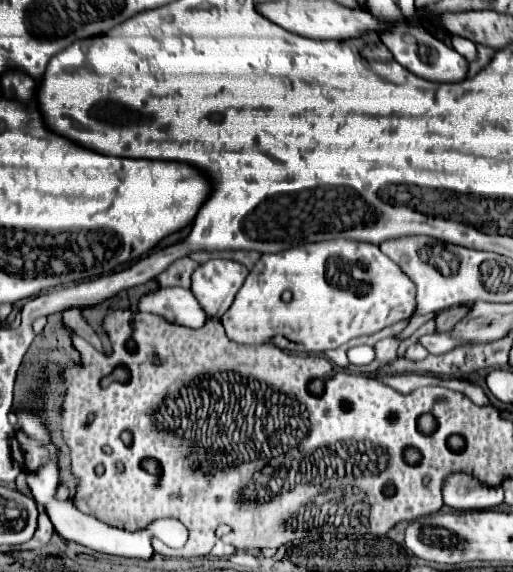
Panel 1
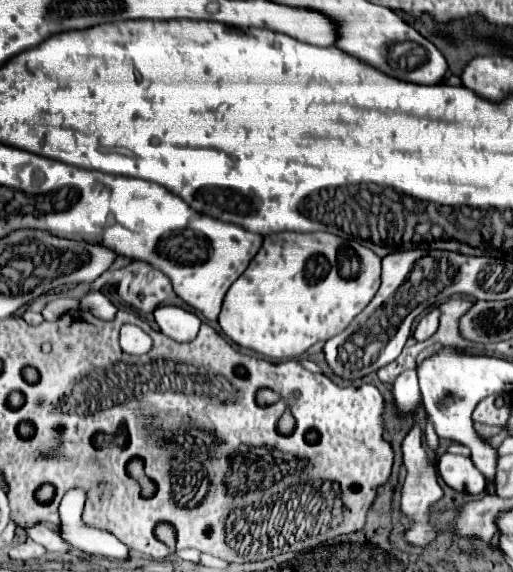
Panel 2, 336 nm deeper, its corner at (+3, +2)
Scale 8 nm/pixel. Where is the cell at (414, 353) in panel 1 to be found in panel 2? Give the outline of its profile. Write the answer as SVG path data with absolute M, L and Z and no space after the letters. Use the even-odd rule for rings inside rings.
M432 310L432 312L428 312L428 314L418 322L418 326L416 326L416 330L414 330L414 338L416 338L418 342L428 340L428 338L436 332L436 328L438 328L438 310Z

